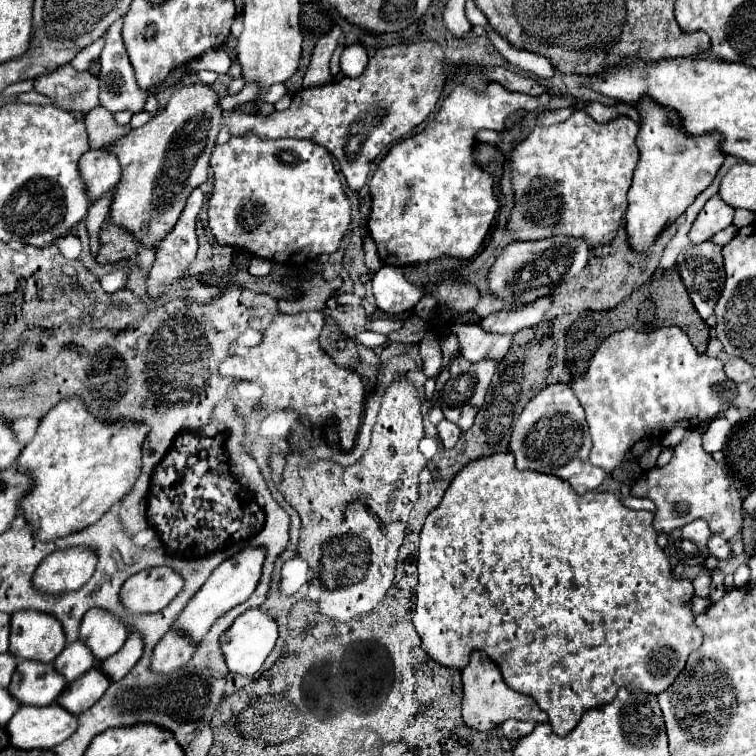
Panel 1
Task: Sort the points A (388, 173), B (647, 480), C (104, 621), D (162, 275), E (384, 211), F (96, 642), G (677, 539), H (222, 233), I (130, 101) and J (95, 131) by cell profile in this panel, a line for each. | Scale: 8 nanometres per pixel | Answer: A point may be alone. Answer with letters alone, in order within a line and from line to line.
A E
B
C F
D
G
H
I
J

